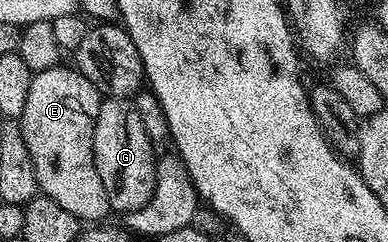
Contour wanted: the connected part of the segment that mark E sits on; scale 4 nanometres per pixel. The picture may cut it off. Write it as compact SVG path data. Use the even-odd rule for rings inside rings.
M56 67L32 76L29 100L25 103L25 111L21 118L25 143L29 147L29 155L33 155L33 167L37 171L37 183L42 196L65 207L65 211L69 211L69 215L76 217L80 223L99 223L106 213L112 212L109 195L105 195L105 183L101 183L101 175L97 175L93 151L95 120L99 114L101 94L78 69L63 68Z

